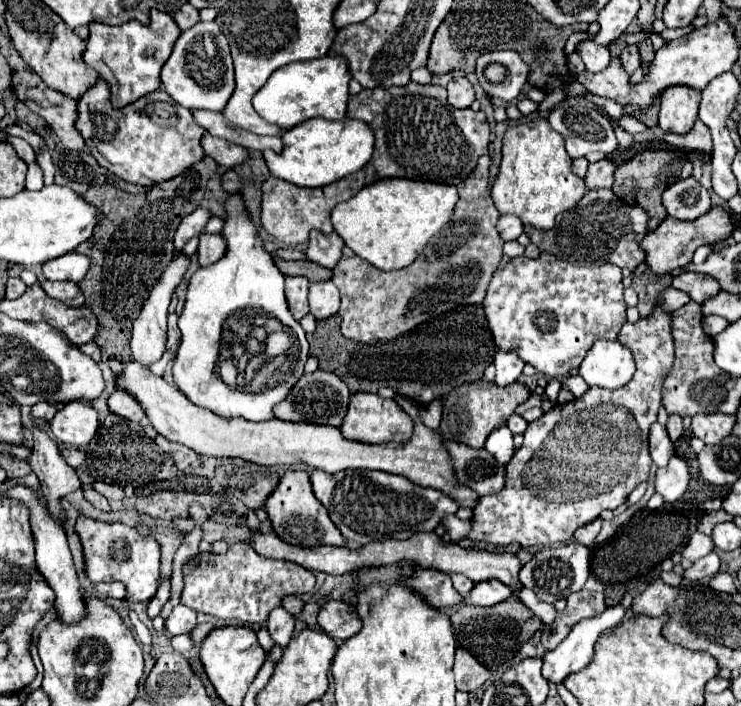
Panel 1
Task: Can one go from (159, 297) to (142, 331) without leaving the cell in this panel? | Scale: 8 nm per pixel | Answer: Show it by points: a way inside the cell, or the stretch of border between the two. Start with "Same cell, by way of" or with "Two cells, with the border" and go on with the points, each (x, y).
Same cell, by way of (150, 314)

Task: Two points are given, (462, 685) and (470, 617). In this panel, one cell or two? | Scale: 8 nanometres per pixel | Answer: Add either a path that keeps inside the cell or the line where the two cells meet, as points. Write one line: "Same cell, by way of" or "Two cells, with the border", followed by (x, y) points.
Two cells, with the border (457, 645), (464, 646), (491, 673)

